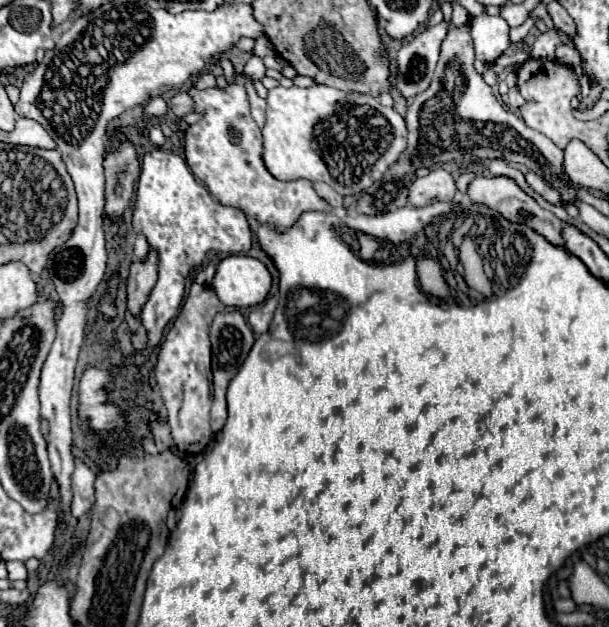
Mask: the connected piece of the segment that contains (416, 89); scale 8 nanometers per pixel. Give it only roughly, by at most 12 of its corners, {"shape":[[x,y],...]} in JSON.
{"shape":[[451,22],[425,28],[397,54],[397,88],[409,100],[435,72]]}

